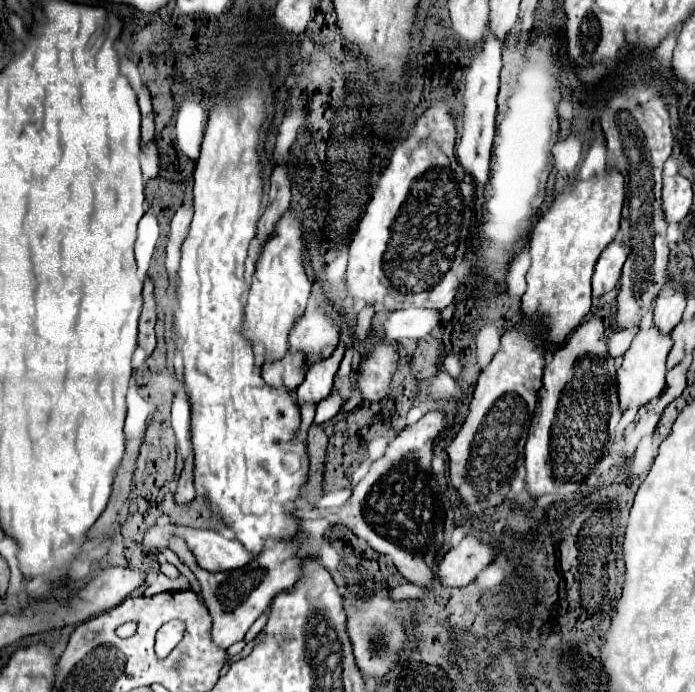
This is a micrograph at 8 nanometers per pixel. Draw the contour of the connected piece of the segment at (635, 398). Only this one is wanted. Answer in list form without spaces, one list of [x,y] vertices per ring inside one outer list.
[[[650,326],[646,330],[640,330],[636,334],[636,338],[632,340],[632,346],[628,348],[628,352],[624,354],[624,362],[618,368],[618,398],[620,398],[620,408],[622,412],[626,412],[628,408],[640,408],[644,406],[648,400],[656,398],[656,394],[660,394],[664,390],[664,376],[666,376],[666,356],[672,348],[674,340],[670,334],[662,334],[660,330],[656,330],[656,326]]]

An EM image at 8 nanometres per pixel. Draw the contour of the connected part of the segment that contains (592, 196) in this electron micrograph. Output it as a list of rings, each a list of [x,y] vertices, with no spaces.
[[[614,168],[606,170],[602,176],[592,176],[588,180],[576,180],[566,184],[548,206],[548,210],[542,214],[542,218],[536,222],[530,236],[532,266],[526,274],[528,290],[522,296],[522,312],[528,318],[548,318],[548,340],[564,342],[566,336],[590,312],[590,296],[604,296],[606,292],[616,288],[628,256],[628,248],[624,246],[622,238],[616,238],[622,204],[624,176]]]

